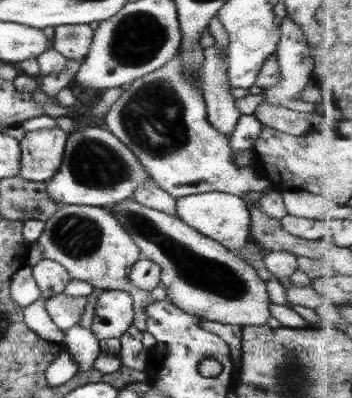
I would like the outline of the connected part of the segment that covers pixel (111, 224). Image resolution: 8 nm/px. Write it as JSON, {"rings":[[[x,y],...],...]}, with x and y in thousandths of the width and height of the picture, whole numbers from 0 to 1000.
{"rings":[[[168,513],[159,530],[125,558],[125,575],[102,611],[119,628],[119,648],[170,663],[202,701],[213,698],[213,704],[250,709],[264,724],[293,731],[349,729],[364,734],[384,764],[375,774],[375,817],[401,837],[415,832],[412,771],[426,761],[423,736],[375,716],[364,701],[375,668],[398,651],[401,638],[381,603],[344,573],[332,550],[304,525],[295,520]]]}

